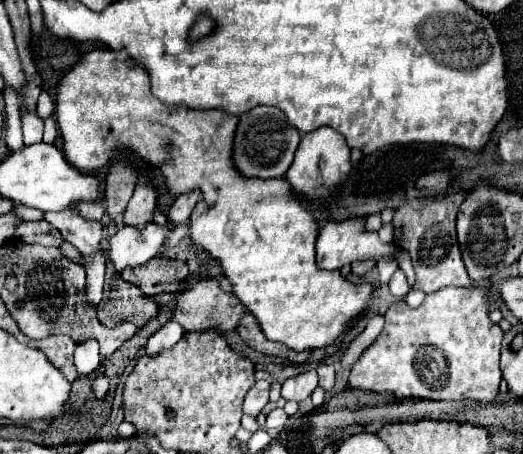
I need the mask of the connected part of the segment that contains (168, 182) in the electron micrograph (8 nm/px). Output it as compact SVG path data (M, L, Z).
M93 49L89 51L57 85L57 105L55 105L55 119L57 119L57 127L61 131L61 137L63 137L63 151L65 151L65 157L67 161L77 167L79 171L93 171L93 169L101 169L105 165L109 165L113 161L113 157L117 157L119 153L133 153L137 155L145 165L153 167L155 171L159 171L163 177L165 177L165 189L169 191L171 197L179 197L181 193L189 193L189 191L195 191L199 189L201 191L201 199L199 203L195 205L193 213L191 213L191 219L189 219L189 241L193 247L201 247L203 251L207 251L213 259L219 261L219 267L223 271L223 275L229 279L229 283L233 285L233 293L239 297L239 301L245 305L245 309L249 313L255 315L257 319L257 325L261 327L261 331L265 333L265 337L269 341L277 341L277 343L283 343L287 345L289 349L293 351L307 351L307 349L319 349L319 347L325 347L329 343L333 343L347 327L347 323L351 319L355 319L371 301L371 293L373 293L373 287L369 283L361 283L361 285L353 285L349 283L345 277L341 277L339 271L321 271L317 269L315 265L315 239L319 235L319 227L317 227L317 221L311 217L311 213L297 201L289 199L289 193L293 193L291 185L279 177L279 179L257 179L257 177L241 177L241 173L237 173L237 169L233 169L233 157L231 157L231 151L233 151L233 133L237 129L237 123L239 123L239 117L237 115L231 115L231 113L225 113L223 109L189 109L187 105L161 105L161 101L157 101L157 97L153 97L151 89L149 89L149 75L145 73L145 69L141 69L141 63L133 61L125 49L121 49L121 53L113 53L111 49Z

